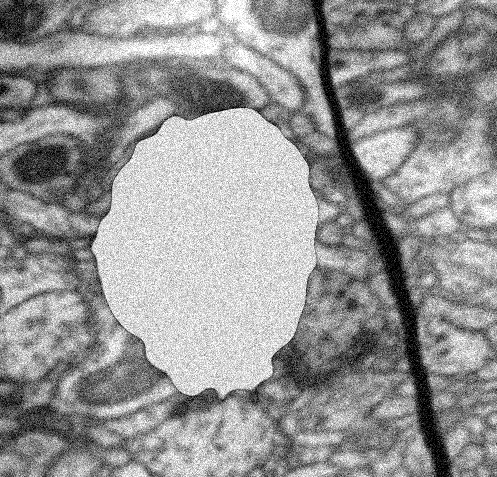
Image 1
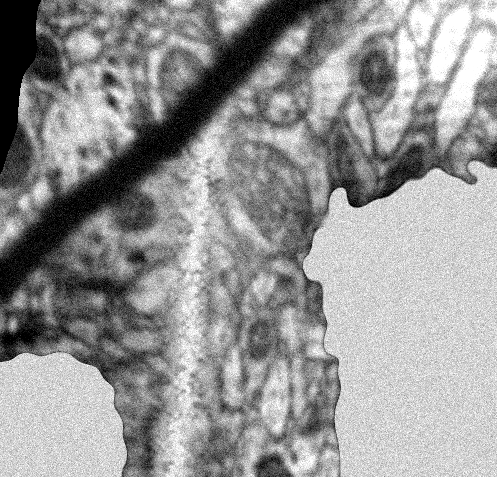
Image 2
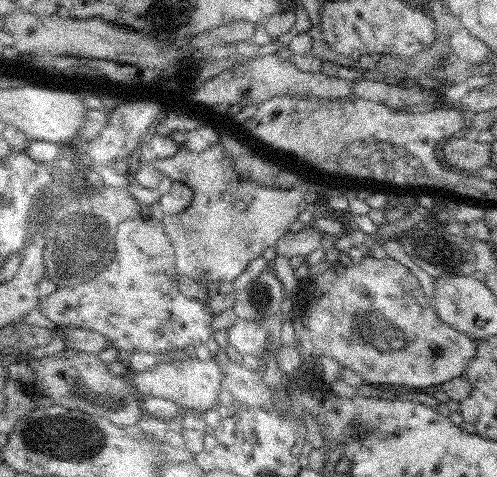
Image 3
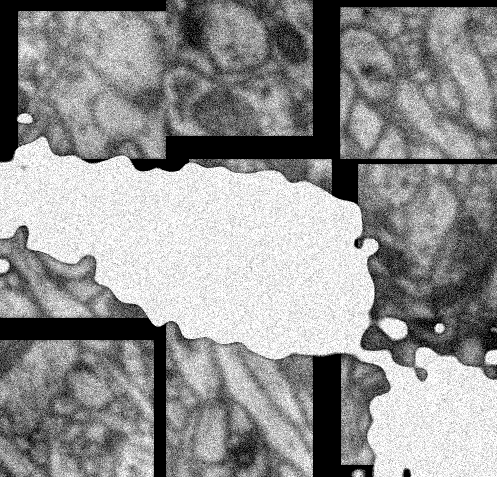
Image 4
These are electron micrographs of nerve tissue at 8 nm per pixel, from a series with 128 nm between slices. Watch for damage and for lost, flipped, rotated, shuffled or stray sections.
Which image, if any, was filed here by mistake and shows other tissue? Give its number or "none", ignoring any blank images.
none

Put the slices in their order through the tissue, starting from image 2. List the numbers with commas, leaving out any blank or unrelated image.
2, 1, 4, 3

